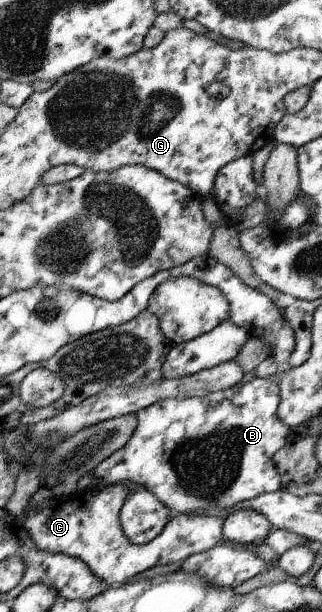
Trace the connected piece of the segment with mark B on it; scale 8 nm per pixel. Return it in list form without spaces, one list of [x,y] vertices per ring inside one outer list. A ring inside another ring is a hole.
[[[256,377],[224,391],[189,399],[164,399],[137,412],[137,427],[130,440],[91,471],[102,485],[138,483],[146,486],[172,513],[191,513],[210,508],[232,512],[238,503],[281,489],[273,456],[287,441],[291,429],[277,415],[280,389],[276,378]]]

